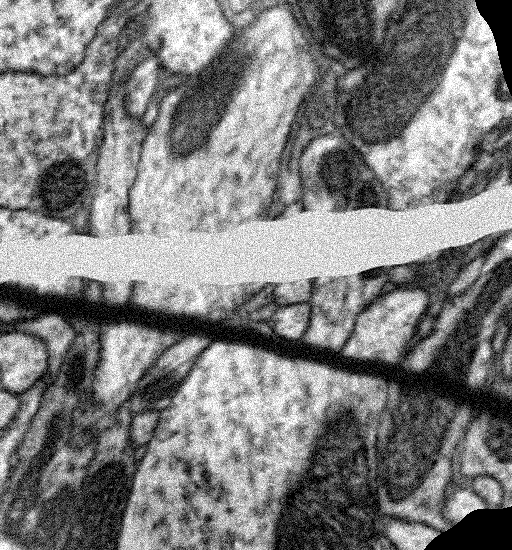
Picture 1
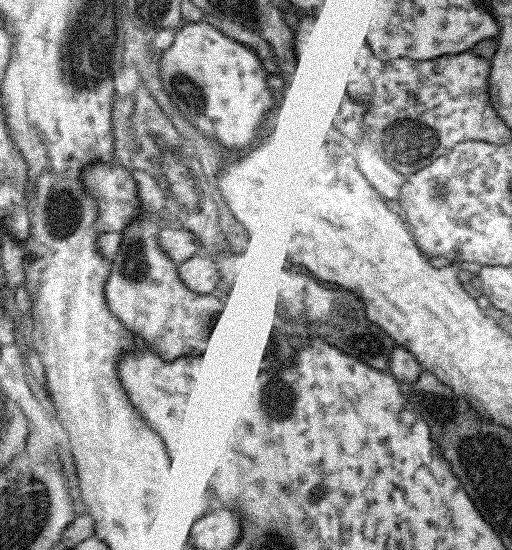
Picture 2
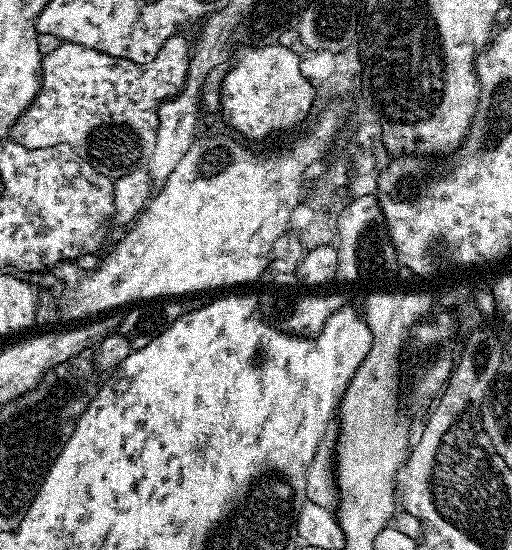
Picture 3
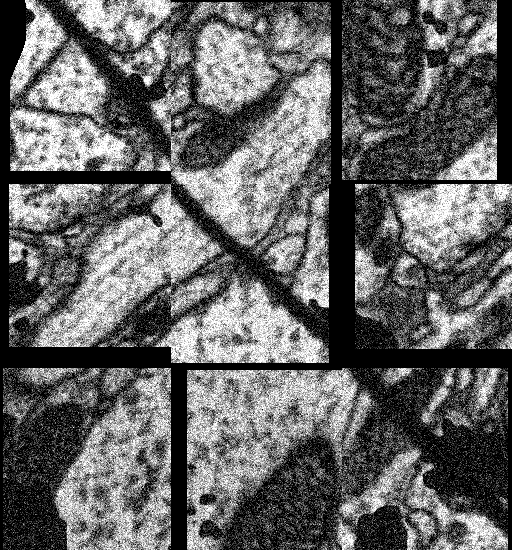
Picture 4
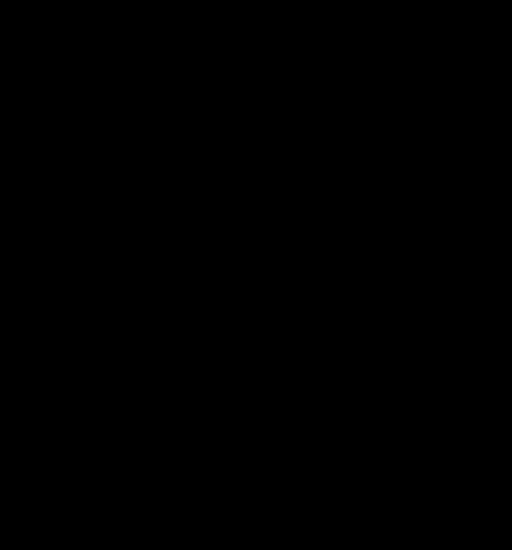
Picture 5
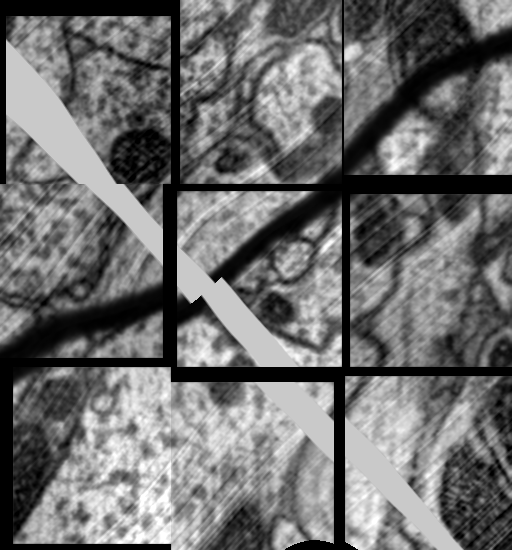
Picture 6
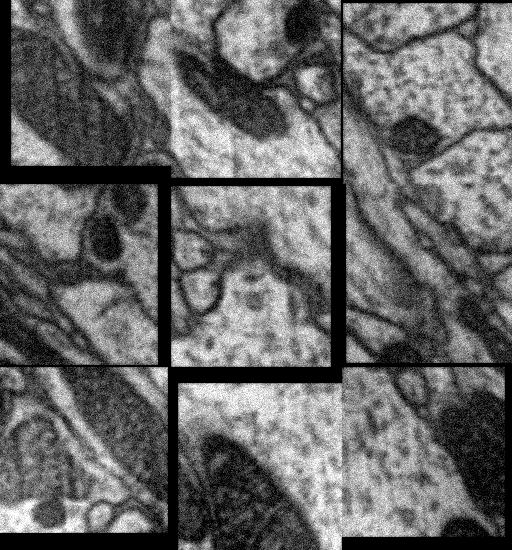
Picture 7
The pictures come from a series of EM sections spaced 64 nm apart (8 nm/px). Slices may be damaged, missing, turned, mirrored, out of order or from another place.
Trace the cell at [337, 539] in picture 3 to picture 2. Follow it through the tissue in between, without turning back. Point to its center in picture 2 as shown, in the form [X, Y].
[215, 533]

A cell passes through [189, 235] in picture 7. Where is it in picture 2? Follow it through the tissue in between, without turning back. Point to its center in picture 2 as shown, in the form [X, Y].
[180, 246]

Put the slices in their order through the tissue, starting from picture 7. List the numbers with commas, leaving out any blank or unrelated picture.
7, 1, 4, 3, 6, 2

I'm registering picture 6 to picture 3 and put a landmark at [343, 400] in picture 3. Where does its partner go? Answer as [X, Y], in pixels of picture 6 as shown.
[349, 403]

